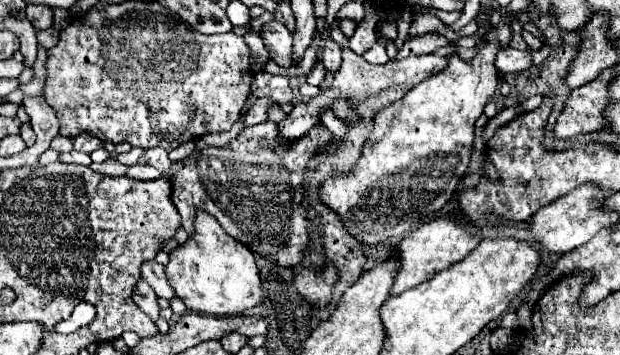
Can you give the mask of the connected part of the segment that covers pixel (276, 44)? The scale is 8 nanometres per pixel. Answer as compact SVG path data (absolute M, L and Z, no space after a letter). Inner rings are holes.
M279 21L263 23L263 45L269 51L269 59L279 67L291 67L291 33Z

